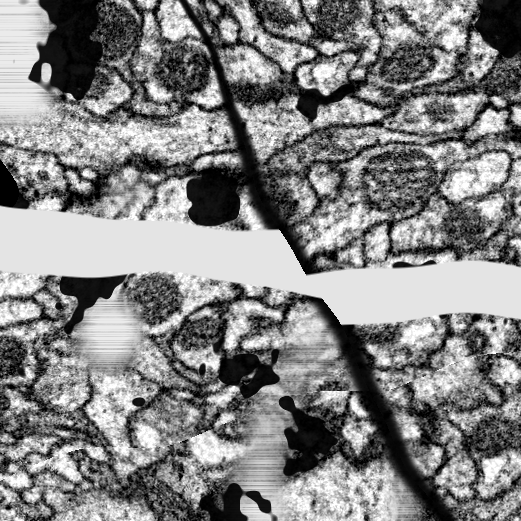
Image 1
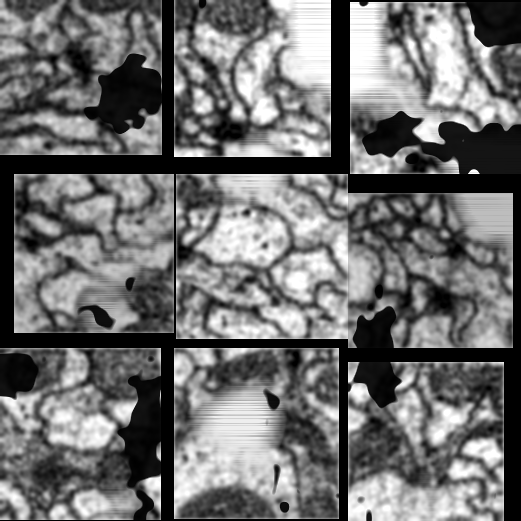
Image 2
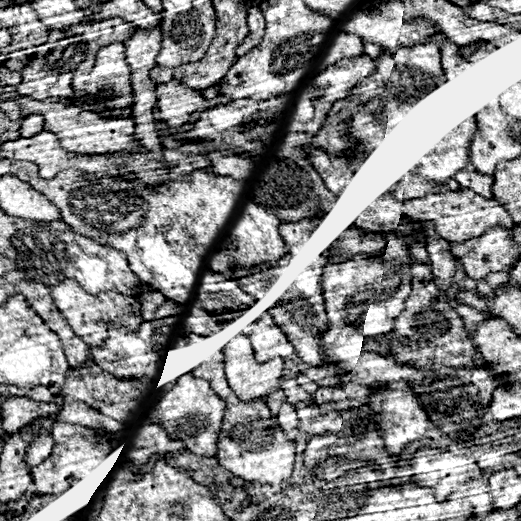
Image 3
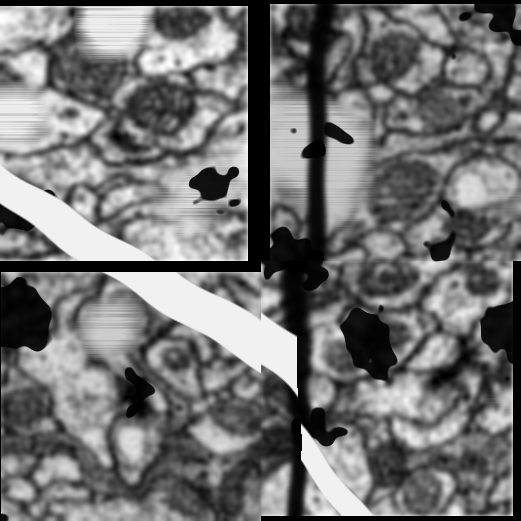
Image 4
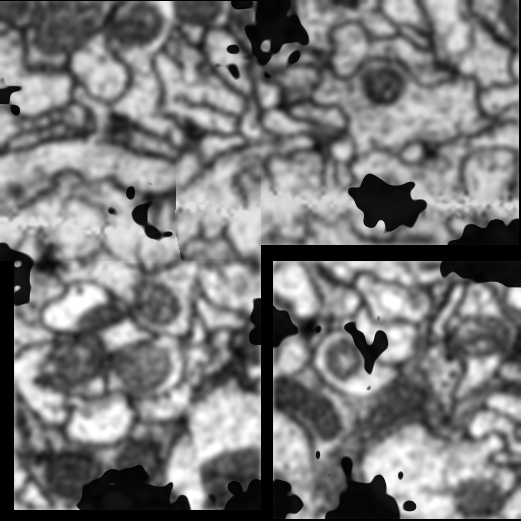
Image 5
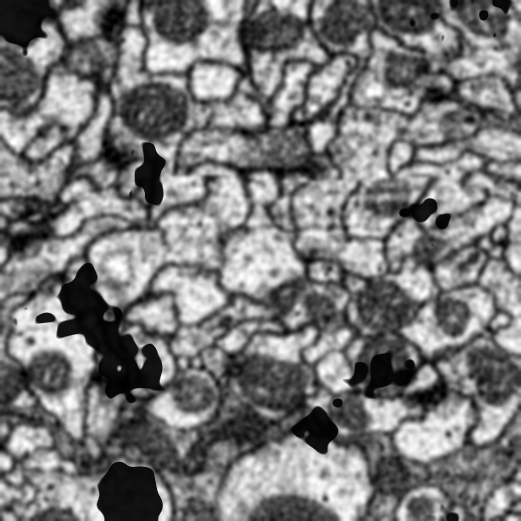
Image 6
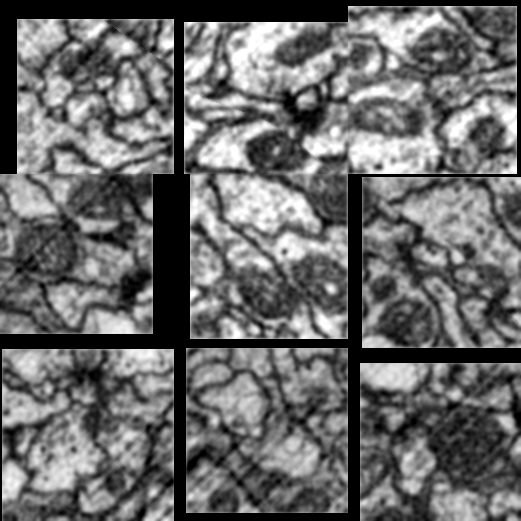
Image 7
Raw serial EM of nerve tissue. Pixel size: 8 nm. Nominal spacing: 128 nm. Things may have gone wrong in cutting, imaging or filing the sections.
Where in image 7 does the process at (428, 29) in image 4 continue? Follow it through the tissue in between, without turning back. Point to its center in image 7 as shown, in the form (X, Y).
(82, 65)

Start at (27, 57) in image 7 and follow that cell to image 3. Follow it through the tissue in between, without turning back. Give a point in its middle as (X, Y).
(28, 34)

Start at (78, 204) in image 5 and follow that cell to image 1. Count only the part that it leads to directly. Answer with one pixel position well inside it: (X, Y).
(477, 177)

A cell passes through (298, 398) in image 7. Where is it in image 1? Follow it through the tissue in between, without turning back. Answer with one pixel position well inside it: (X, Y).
(308, 316)

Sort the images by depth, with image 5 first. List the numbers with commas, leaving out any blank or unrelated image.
5, 2, 6, 4, 1, 3, 7

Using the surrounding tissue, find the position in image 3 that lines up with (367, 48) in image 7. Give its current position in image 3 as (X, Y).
(350, 43)

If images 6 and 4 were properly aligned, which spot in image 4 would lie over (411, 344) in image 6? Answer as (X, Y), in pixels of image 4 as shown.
(424, 312)

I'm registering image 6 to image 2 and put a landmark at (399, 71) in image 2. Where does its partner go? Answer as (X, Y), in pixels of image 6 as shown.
(122, 72)

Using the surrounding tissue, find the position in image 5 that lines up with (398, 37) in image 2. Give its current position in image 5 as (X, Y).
(401, 4)

